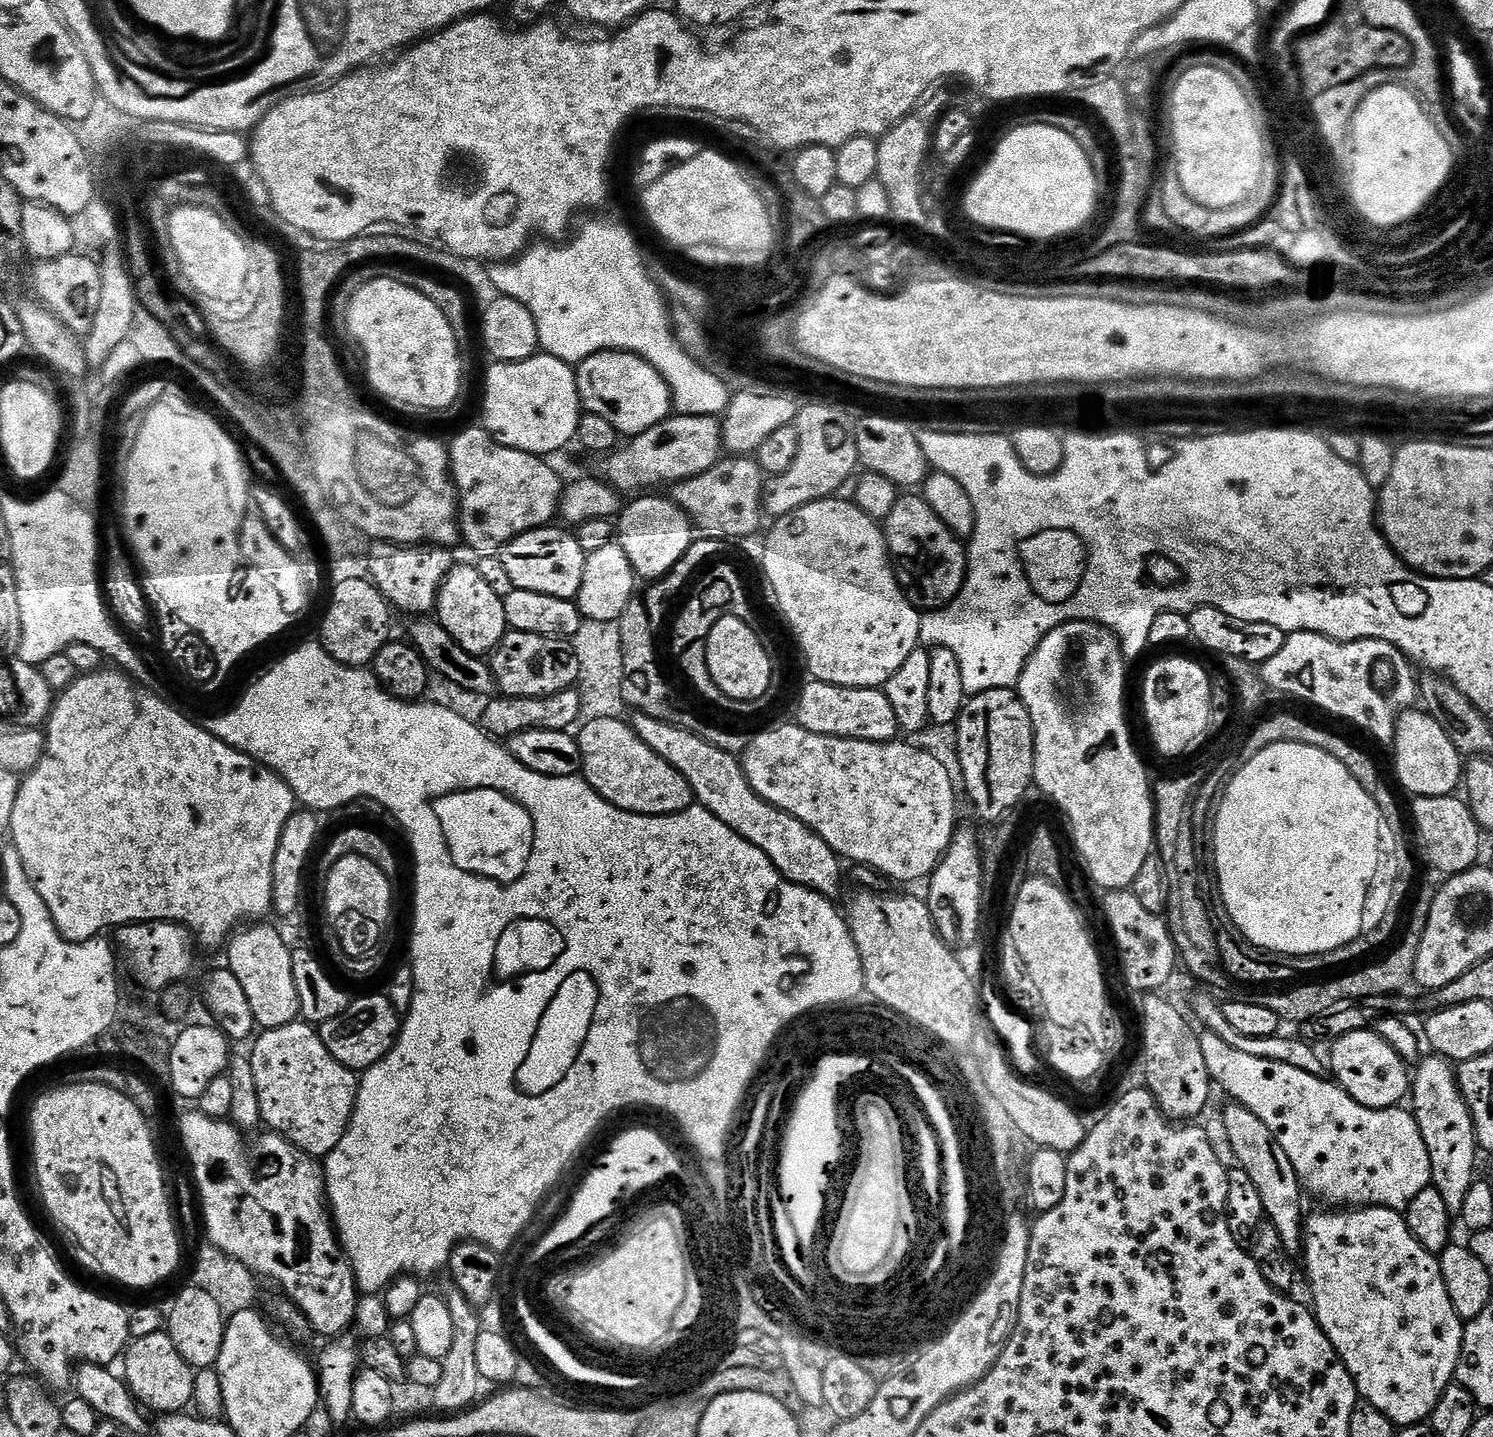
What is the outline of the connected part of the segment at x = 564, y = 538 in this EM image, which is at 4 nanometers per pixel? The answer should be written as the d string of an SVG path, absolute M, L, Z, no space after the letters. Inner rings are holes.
M556 527L530 530L506 542L498 555L506 574L510 574L513 588L530 590L534 594L550 594L550 598L575 601L582 586L582 574L586 570L588 553L582 550L582 546L578 546L571 531Z

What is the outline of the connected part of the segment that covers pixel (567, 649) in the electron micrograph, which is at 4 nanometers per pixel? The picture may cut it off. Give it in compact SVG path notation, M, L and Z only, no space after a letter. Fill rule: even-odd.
M510 630L490 656L497 687L508 696L553 696L573 687L579 678L579 662L573 645L538 634Z

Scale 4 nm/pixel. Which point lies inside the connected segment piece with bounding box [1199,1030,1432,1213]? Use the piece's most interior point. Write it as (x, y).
(1349, 1155)

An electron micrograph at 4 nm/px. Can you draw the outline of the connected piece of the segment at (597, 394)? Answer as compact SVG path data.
M599 352L586 358L576 368L576 381L583 411L598 414L598 418L606 418L606 422L610 422L610 426L614 426L614 430L618 430L624 438L637 436L658 426L673 411L672 391L668 389L662 374L658 374L650 362L635 356L633 352Z

